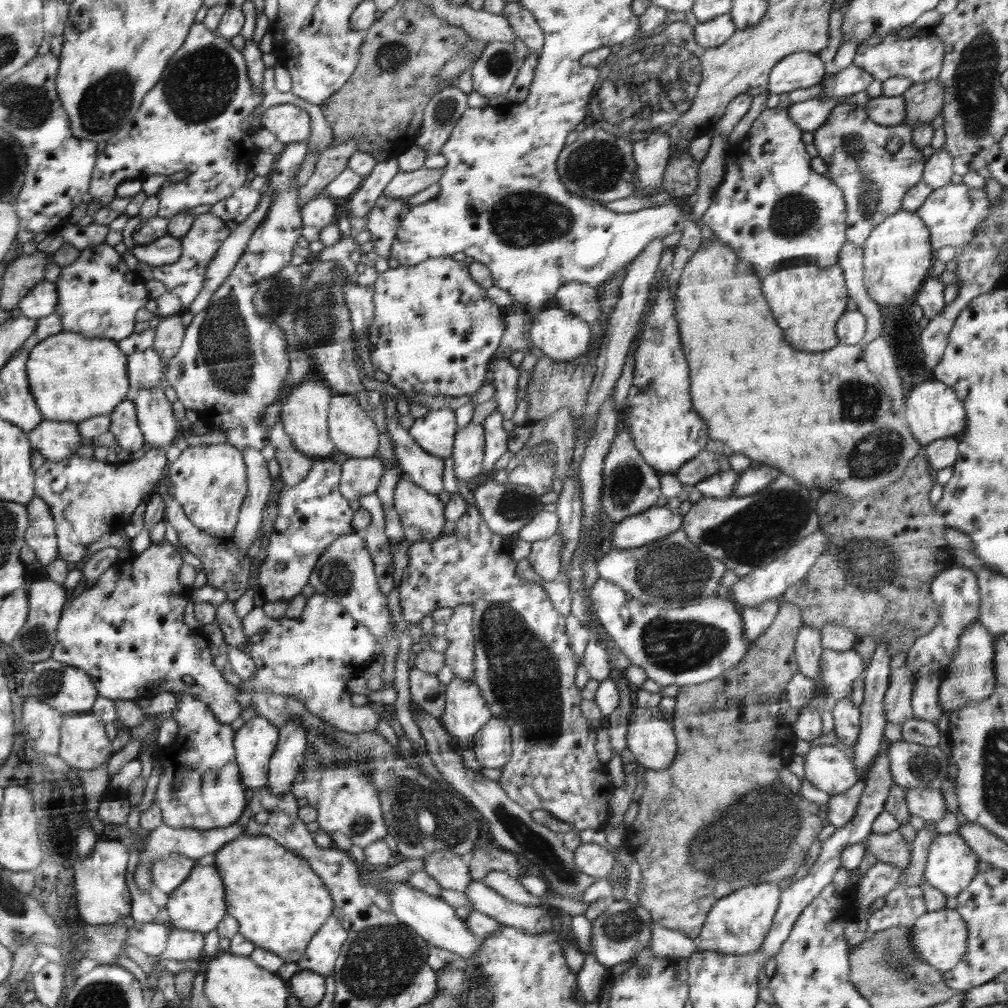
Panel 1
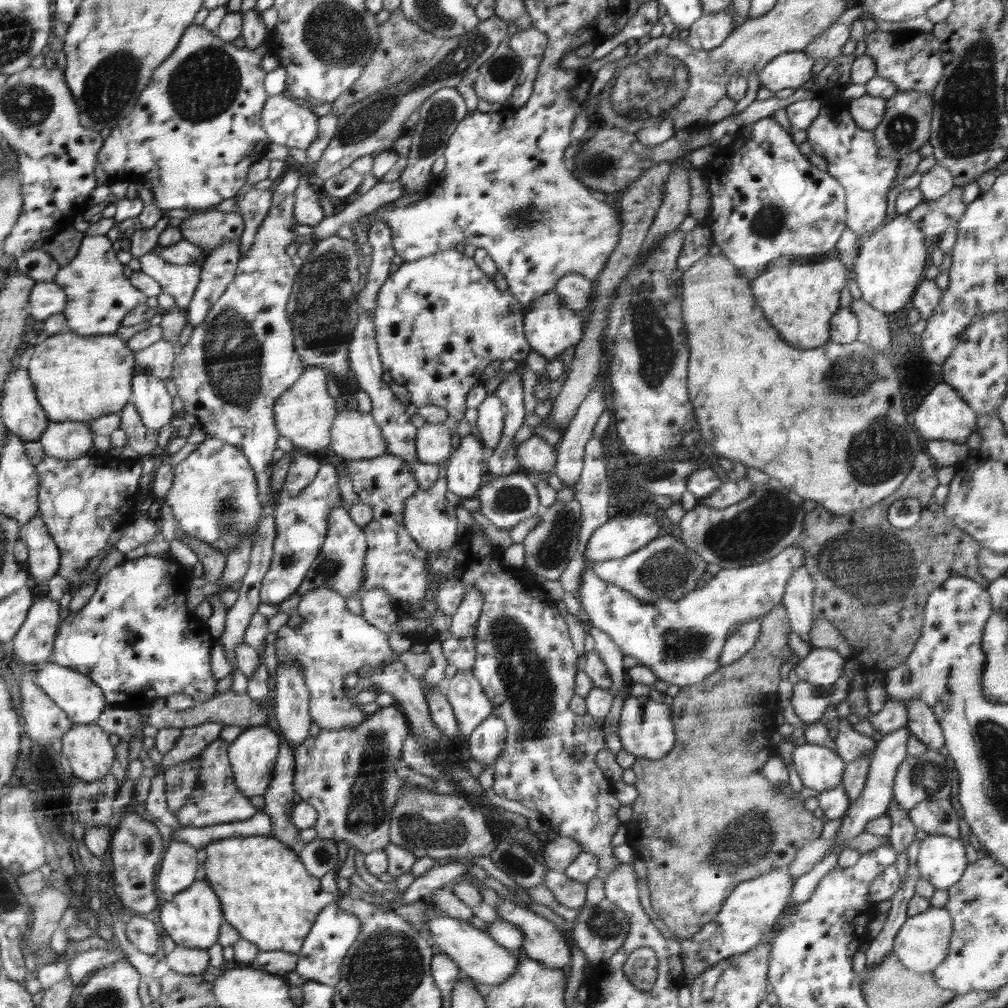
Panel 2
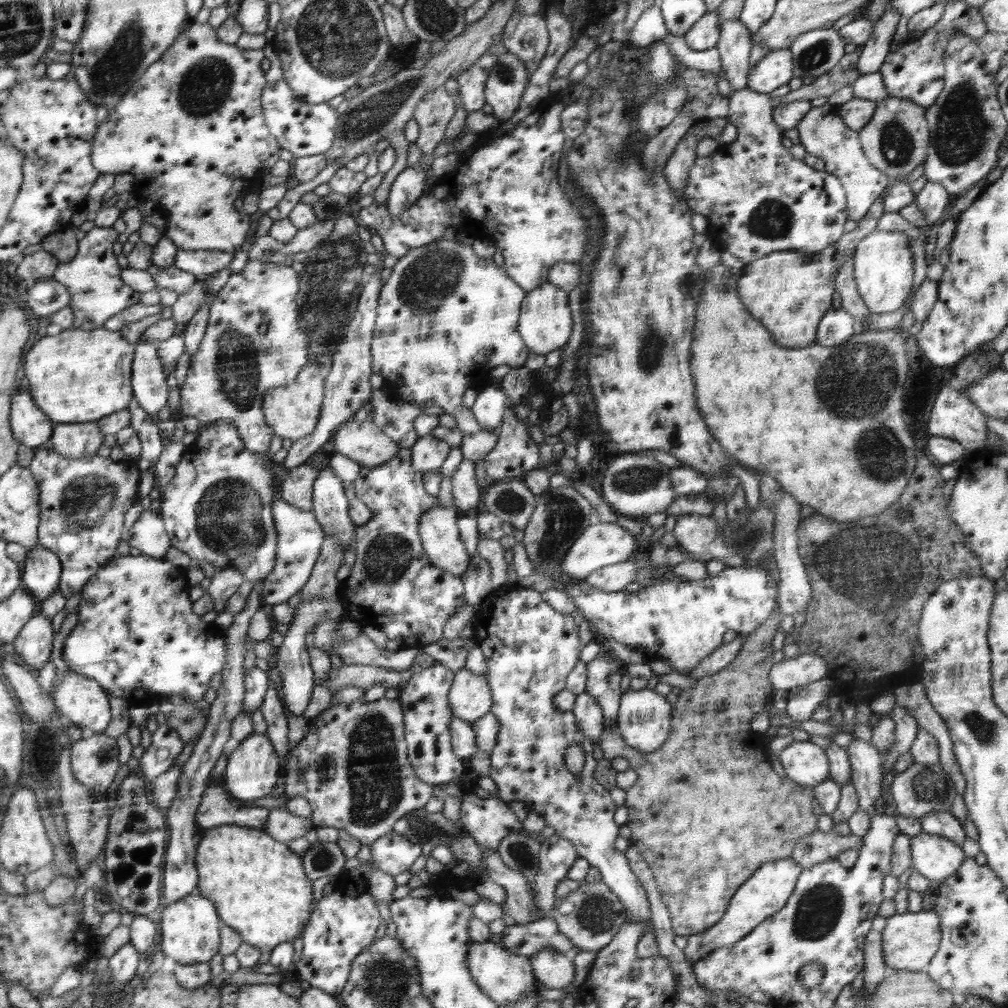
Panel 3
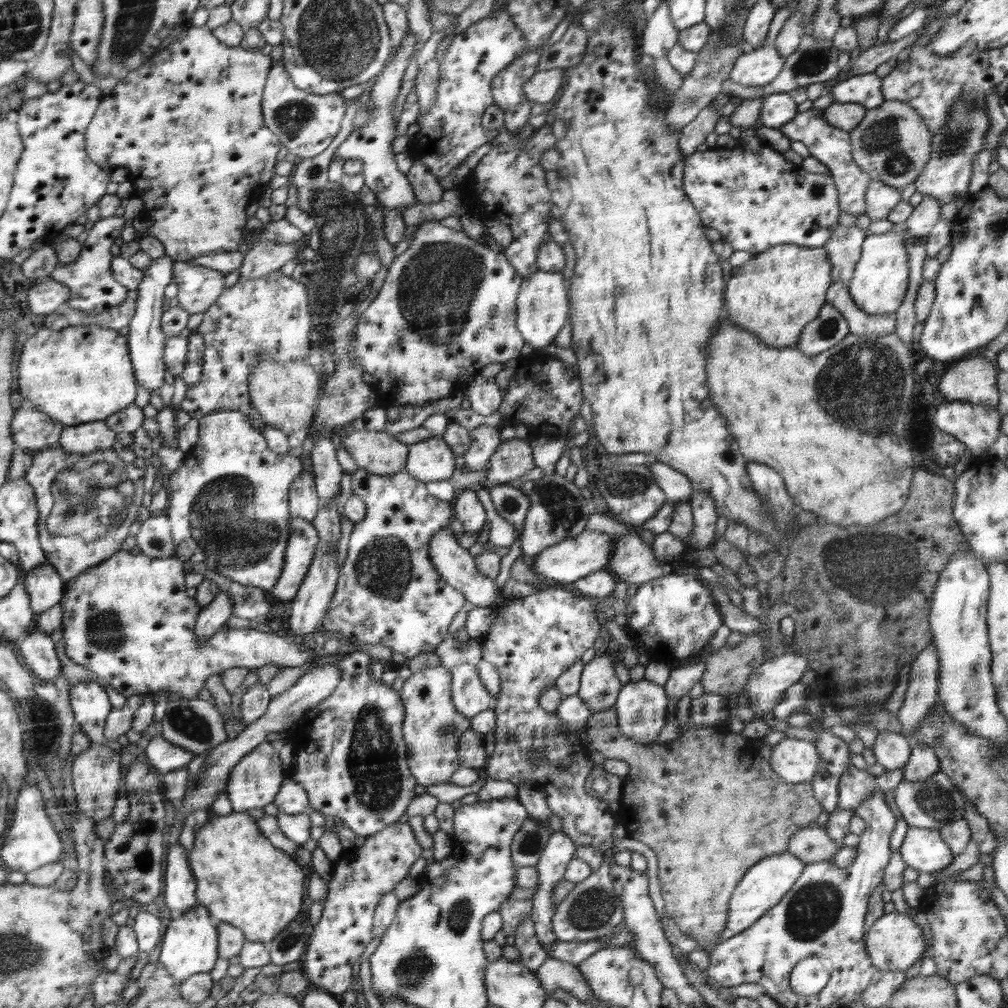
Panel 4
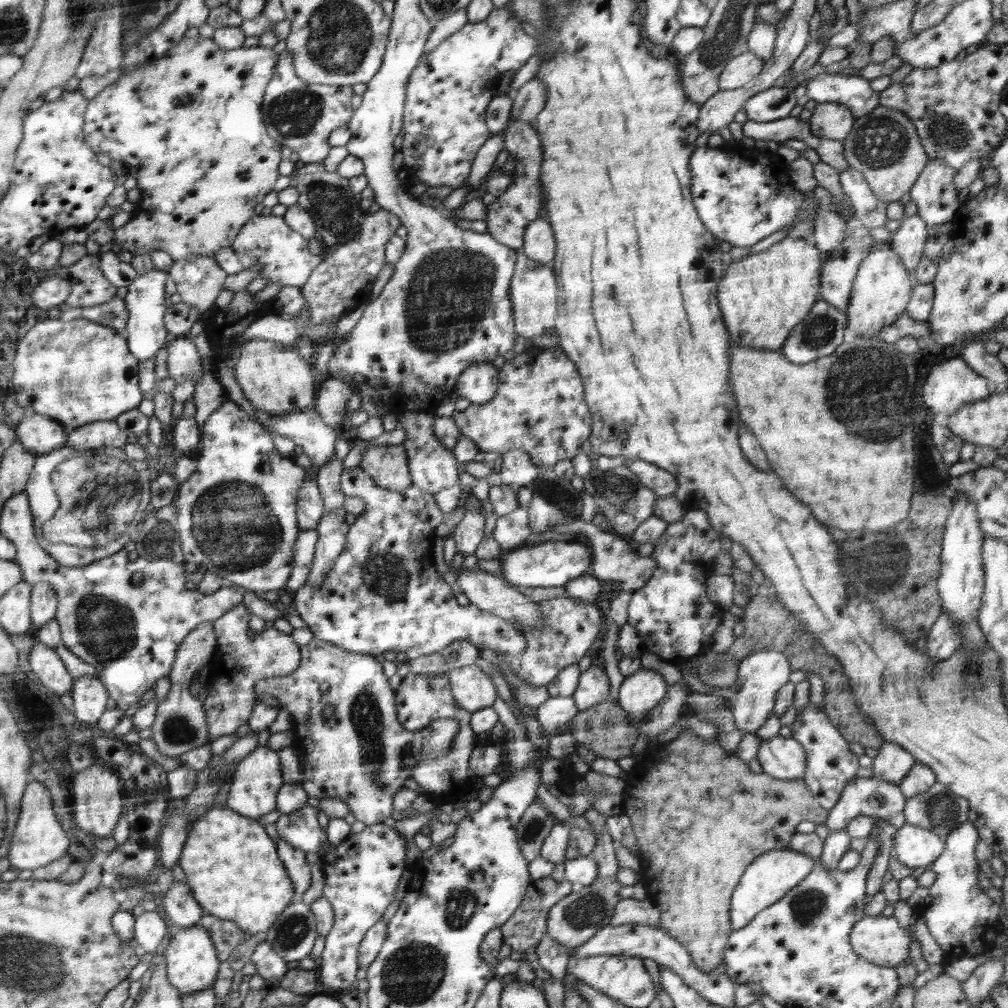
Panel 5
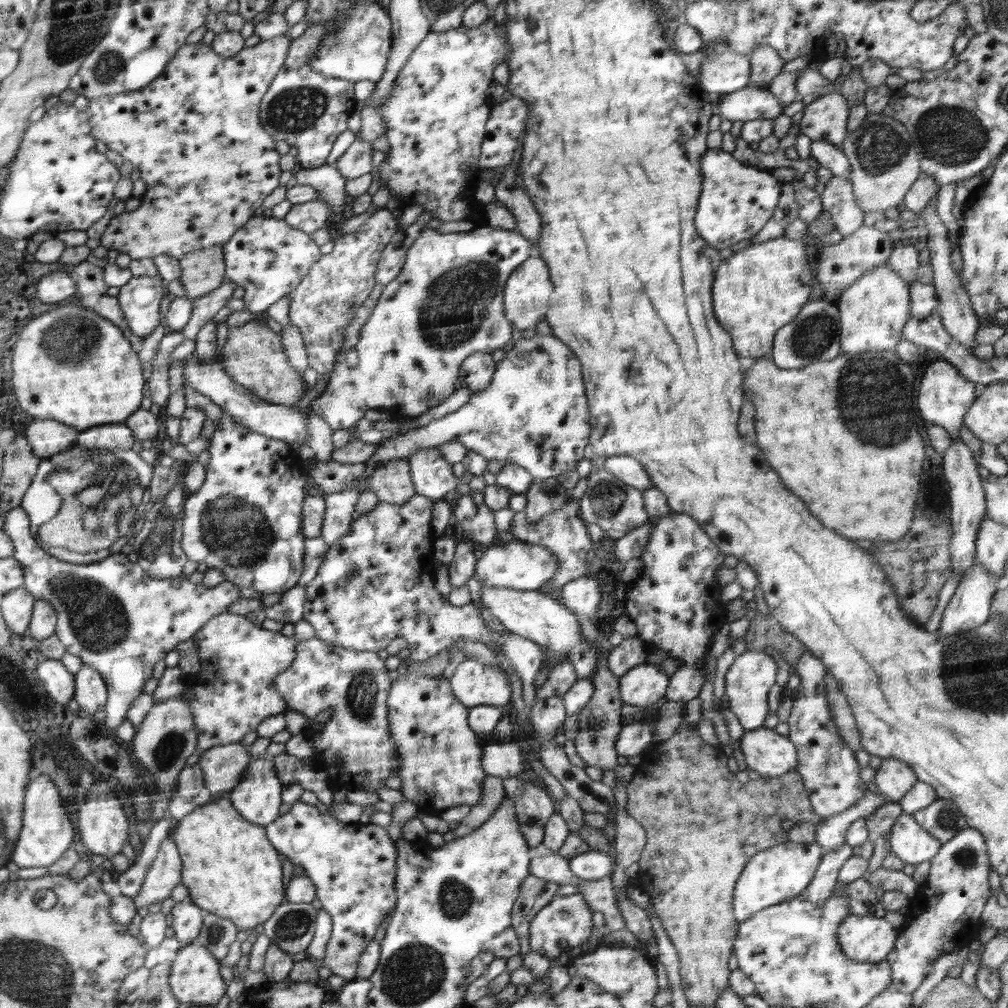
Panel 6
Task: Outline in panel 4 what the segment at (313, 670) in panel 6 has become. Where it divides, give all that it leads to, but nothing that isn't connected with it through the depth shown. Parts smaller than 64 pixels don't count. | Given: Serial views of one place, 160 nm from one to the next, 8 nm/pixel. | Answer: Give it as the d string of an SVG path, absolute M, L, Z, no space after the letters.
M348 649L345 655L337 652L333 655L319 655L312 660L311 666L335 664L341 668L340 684L332 694L321 700L314 708L309 708L298 724L298 736L295 738L296 758L294 759L294 779L307 790L310 808L322 812L325 816L341 818L354 832L364 838L375 835L387 826L394 825L405 814L406 807L415 796L416 781L410 769L408 742L402 738L402 720L395 718L384 720L384 712L400 702L398 692L381 679L374 679L368 673L372 661L370 655L360 650Z

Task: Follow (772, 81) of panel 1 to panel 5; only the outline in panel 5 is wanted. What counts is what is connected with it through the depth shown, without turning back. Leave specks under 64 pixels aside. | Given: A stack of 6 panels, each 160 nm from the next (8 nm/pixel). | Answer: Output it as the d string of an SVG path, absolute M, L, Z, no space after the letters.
M749 51L732 58L720 73L718 81L720 91L744 86L746 82L754 78L762 70L765 62L764 59L756 57Z

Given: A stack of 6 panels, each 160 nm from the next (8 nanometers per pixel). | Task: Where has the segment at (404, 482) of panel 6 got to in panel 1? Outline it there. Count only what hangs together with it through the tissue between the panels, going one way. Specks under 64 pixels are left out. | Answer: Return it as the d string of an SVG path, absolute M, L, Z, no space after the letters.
M348 394L334 397L327 421L336 450L351 458L376 455L379 450L378 428L356 397Z

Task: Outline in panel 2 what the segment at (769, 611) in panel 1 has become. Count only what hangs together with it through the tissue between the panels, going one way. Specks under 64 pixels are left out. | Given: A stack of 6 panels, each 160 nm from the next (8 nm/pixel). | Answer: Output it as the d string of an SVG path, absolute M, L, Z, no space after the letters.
M755 618L740 625L726 639L718 659L718 665L726 667L744 656L754 646L760 631L761 618Z

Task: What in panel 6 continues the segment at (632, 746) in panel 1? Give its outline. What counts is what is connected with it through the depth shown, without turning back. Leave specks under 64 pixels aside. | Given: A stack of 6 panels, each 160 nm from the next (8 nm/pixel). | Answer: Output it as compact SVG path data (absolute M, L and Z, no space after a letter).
M646 662L619 678L619 693L624 703L648 706L665 698L669 677L662 668Z

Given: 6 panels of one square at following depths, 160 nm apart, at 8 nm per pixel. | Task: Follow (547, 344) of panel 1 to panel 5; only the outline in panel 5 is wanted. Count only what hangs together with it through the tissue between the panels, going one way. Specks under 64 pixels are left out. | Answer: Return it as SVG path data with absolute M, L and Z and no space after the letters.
M520 251L520 270L515 270L516 282L512 283L512 302L516 302L516 328L518 335L531 340L555 325L558 306L558 279L554 268L531 259Z

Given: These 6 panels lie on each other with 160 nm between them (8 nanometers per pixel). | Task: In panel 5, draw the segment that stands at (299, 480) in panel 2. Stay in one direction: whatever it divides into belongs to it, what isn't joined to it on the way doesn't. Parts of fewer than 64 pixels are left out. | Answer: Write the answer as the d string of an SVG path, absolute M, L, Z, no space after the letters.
M305 482L299 493L298 525L301 530L315 530L324 517L325 502L316 482Z

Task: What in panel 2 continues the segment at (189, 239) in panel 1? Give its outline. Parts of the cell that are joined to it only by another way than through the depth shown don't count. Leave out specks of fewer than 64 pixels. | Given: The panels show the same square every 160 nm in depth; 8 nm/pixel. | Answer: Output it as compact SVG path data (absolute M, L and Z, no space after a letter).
M152 250L139 261L141 271L160 283L161 292L173 296L176 307L186 309L200 280L202 260L173 265Z

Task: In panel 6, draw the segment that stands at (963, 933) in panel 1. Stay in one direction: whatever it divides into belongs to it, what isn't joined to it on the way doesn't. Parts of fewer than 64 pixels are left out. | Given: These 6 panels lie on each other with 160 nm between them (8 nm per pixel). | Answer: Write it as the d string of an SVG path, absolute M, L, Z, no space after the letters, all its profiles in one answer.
M856 916L842 921L838 928L838 944L842 953L856 962L877 963L884 961L896 946L899 936L884 918Z

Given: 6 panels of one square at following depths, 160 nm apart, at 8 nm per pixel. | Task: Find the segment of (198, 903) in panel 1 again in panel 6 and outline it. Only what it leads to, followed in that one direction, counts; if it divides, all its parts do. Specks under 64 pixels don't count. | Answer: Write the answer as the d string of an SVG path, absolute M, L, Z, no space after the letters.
M196 941L182 945L178 950L176 960L172 962L170 976L171 990L179 999L179 1003L216 1007L219 1000L226 994L226 983L220 976L220 967L212 952Z

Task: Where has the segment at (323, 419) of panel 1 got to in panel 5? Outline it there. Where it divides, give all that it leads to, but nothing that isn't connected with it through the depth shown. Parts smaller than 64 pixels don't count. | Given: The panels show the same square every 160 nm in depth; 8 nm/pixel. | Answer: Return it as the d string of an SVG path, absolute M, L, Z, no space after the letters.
M262 339L245 342L235 365L235 378L252 407L274 418L306 411L314 404L316 384L310 366L294 350L284 348L281 342Z

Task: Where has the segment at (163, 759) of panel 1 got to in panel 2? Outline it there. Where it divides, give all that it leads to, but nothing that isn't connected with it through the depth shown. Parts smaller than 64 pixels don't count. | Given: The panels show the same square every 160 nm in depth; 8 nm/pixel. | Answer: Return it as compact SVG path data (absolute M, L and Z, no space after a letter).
M217 738L213 740L198 756L201 767L197 774L197 783L190 793L188 802L173 814L182 827L214 826L215 824L247 821L261 811L252 798L246 798L235 785L234 768L227 754L229 743Z

